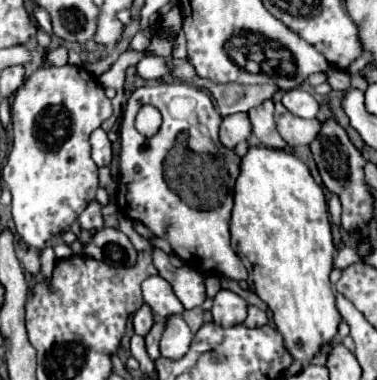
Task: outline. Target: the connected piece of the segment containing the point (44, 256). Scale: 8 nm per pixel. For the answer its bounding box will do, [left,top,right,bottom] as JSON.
[41,247,57,279]

